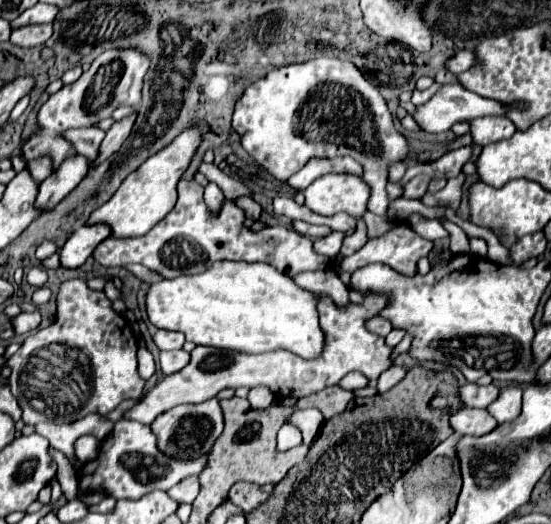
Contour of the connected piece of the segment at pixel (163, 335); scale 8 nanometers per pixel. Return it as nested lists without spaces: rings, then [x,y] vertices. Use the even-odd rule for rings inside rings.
[[[159,329],[159,331],[153,335],[153,341],[155,341],[155,345],[157,345],[161,351],[181,349],[183,343],[185,343],[185,335],[183,335],[183,333],[177,333],[177,331]]]

